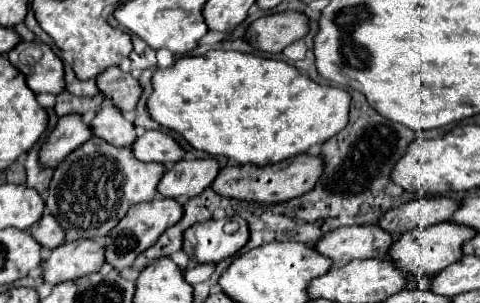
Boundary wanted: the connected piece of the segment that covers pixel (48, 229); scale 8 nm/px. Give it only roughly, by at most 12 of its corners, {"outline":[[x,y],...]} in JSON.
{"outline":[[49,212],[29,228],[43,248],[57,248],[65,232]]}

